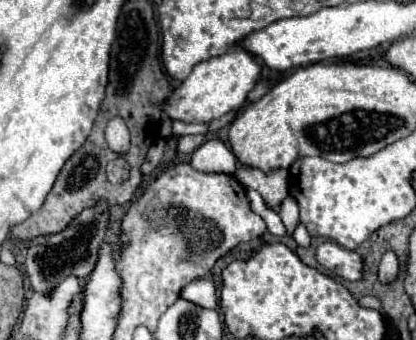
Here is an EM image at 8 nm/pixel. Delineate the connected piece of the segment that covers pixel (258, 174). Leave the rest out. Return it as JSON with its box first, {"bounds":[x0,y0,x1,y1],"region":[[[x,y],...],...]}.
{"bounds":[234,167,288,211],"region":[[[238,167],[234,177],[250,187],[256,189],[266,205],[274,211],[280,211],[280,203],[284,197],[288,197],[288,171],[286,169],[276,169],[270,173],[262,173],[260,169],[252,169],[252,167]]]}

